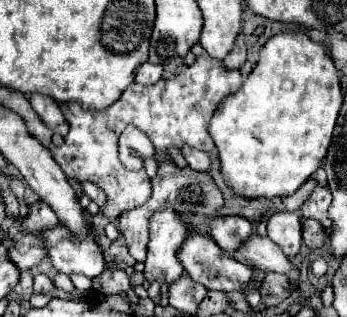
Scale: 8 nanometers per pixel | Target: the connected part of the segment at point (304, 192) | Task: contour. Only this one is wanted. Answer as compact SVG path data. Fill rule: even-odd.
M310 177L296 193L292 193L292 195L286 195L284 199L282 199L282 203L284 203L284 207L288 209L288 211L298 211L300 207L302 207L302 203L310 197L310 193L312 193L312 189L316 187L316 181L314 181L314 177Z

